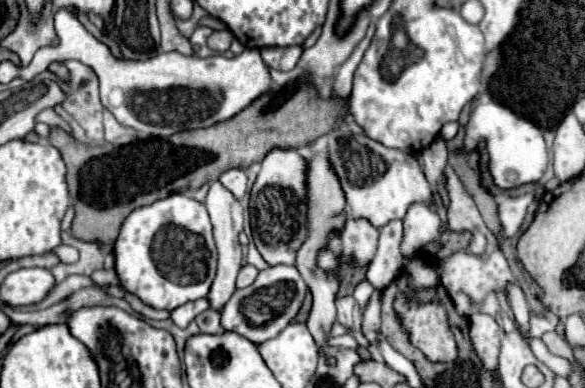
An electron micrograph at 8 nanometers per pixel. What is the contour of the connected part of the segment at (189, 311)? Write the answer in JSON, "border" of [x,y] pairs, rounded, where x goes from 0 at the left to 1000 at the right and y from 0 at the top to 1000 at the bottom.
{"border":[[[337,771],[337,776],[313,781],[313,786],[306,786],[306,791],[299,791],[292,802],[292,827],[303,843],[320,843],[340,807],[354,802],[354,791],[357,791],[357,776],[354,771]]]}

